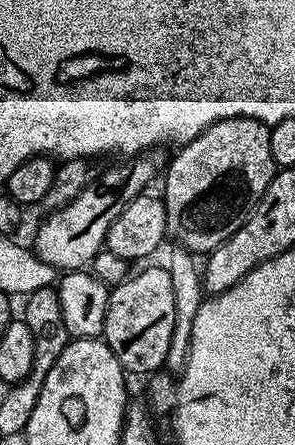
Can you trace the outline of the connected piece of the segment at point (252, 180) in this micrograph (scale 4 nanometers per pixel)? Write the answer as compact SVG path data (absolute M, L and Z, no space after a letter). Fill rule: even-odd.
M240 115L234 119L220 119L218 123L212 123L203 133L199 133L199 137L195 137L189 143L184 144L180 148L181 151L169 163L169 168L164 168L163 179L165 175L165 192L163 198L165 201L165 216L167 217L167 225L165 226L166 236L174 244L188 248L193 253L208 253L214 251L216 247L223 241L231 238L240 227L249 220L249 214L255 209L255 205L263 197L263 193L267 189L267 185L273 179L275 174L275 164L271 157L271 141L269 140L269 127L266 124L261 124L262 120L257 117L250 117L247 115Z

